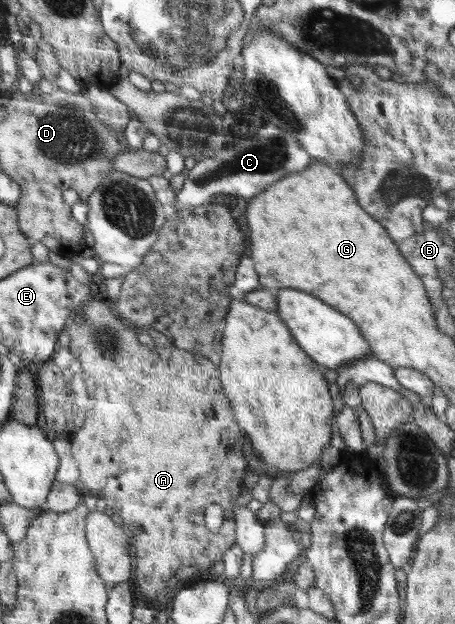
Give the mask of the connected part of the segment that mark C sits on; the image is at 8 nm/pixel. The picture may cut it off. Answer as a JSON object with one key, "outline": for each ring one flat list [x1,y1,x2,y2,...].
{"outline":[[271,124,263,128,261,134,255,134,249,140,237,142,231,148,223,147,215,151,213,157,198,160,187,173,182,189,176,192,176,202,170,205,170,211,200,206,207,198,216,194,233,194,249,200,265,192,277,180,305,170,311,162,310,153,293,134]]}

